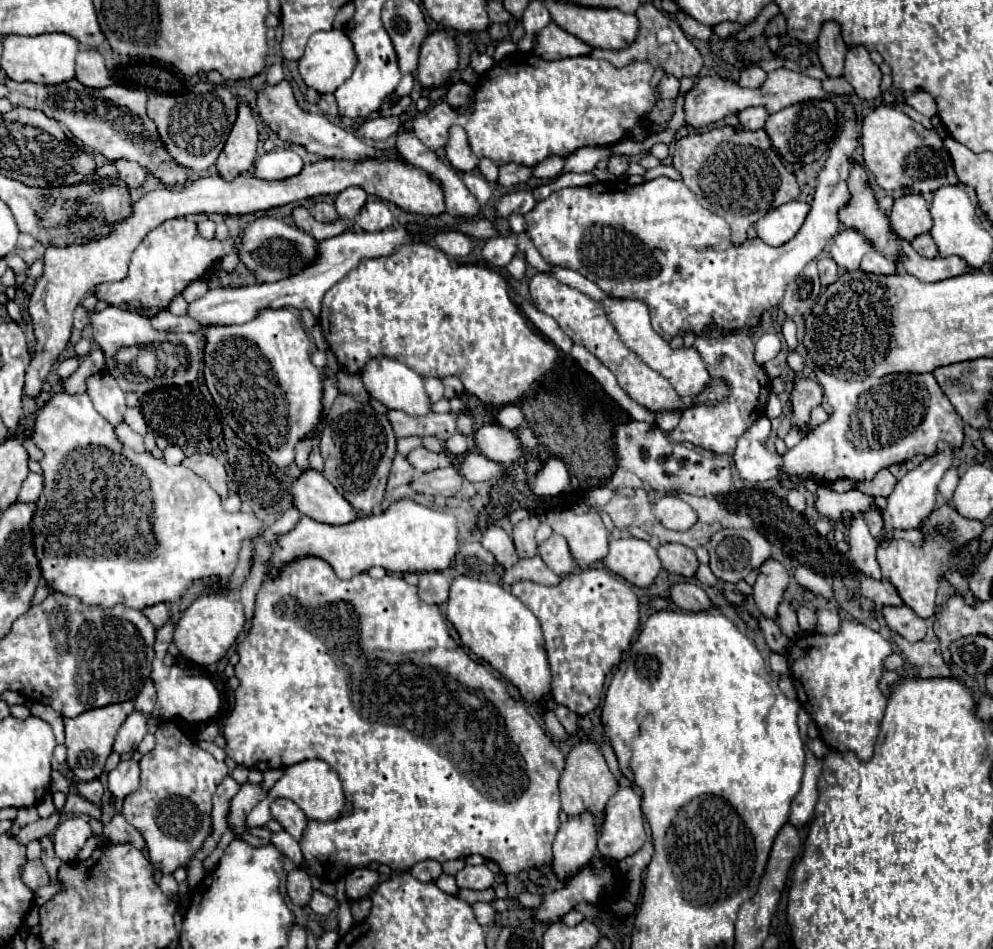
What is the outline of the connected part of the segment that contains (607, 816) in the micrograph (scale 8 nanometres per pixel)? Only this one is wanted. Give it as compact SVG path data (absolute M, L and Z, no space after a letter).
M620 785L618 791L608 799L604 809L604 819L600 825L600 835L598 835L598 851L604 857L622 861L642 849L642 845L646 843L646 829L642 821L640 803L642 803L642 797L632 787L624 787L624 785Z

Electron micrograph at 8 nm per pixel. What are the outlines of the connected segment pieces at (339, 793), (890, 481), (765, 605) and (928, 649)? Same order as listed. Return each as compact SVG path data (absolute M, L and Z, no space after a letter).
M310 759L310 761L302 761L296 765L290 765L284 769L284 775L276 781L276 785L272 787L270 795L262 800L247 815L246 824L249 827L263 827L271 818L269 814L269 804L276 797L286 797L290 801L294 801L308 819L316 819L316 821L332 821L340 815L340 811L344 809L344 791L342 791L342 783L338 779L338 773L322 759Z
M882 469L872 481L864 481L864 483L858 483L856 489L858 491L864 491L866 495L872 495L872 497L888 497L892 493L892 487L896 485L896 477L888 471L888 469Z
M768 559L760 567L760 575L752 587L752 597L756 601L756 607L762 611L762 615L774 619L778 603L782 601L784 589L788 585L788 573L782 563L776 559Z
M888 629L890 639L894 639L894 643L902 649L904 657L908 659L908 663L922 667L922 665L944 665L942 655L940 655L940 645L938 641L918 641L918 643L910 643L906 641L902 635L894 633L892 629Z

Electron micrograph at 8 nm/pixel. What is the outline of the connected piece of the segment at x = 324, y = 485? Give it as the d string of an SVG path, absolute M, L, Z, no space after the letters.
M316 469L302 471L288 491L296 509L314 521L342 525L356 519L356 511L350 503Z

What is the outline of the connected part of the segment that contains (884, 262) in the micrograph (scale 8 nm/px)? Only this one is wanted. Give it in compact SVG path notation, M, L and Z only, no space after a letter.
M870 251L868 255L864 255L860 269L866 273L876 273L876 275L896 275L898 267L892 259L880 255L878 251Z

